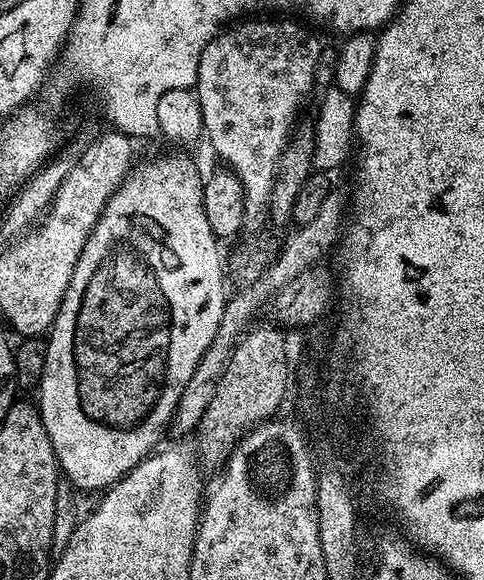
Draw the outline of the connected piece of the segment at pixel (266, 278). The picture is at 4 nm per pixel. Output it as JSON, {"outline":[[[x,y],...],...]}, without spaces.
{"outline":[[[331,190],[324,198],[324,206],[320,206],[320,214],[316,214],[316,218],[312,218],[312,222],[293,229],[295,232],[283,242],[278,257],[275,260],[273,257],[267,263],[266,267],[262,269],[261,275],[256,278],[256,282],[241,285],[237,289],[239,292],[235,296],[233,293],[227,299],[225,306],[222,307],[222,317],[220,318],[220,326],[216,330],[216,338],[212,338],[208,350],[204,350],[197,370],[192,374],[192,378],[188,378],[188,386],[184,386],[184,394],[180,394],[180,402],[176,413],[176,428],[178,424],[180,431],[190,433],[197,429],[198,423],[201,422],[208,410],[208,402],[212,402],[212,394],[216,394],[218,379],[222,376],[226,363],[230,360],[230,355],[234,353],[234,347],[242,339],[244,331],[249,325],[248,320],[262,305],[265,303],[267,305],[271,301],[274,292],[280,290],[281,287],[287,286],[292,282],[292,278],[296,278],[298,274],[303,274],[303,272],[317,265],[323,259],[321,256],[326,247],[330,243],[332,243],[331,245],[335,243],[336,237],[343,227],[344,216],[342,220],[342,211],[345,208],[348,208],[347,197],[345,200],[338,193],[338,190]]]}

